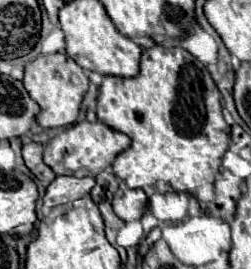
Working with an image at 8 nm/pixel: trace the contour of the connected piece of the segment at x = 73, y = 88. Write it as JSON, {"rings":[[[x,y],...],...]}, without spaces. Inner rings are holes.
{"rings":[[[42,54],[34,58],[24,68],[24,88],[28,90],[30,98],[40,106],[40,112],[36,114],[36,122],[42,128],[56,128],[56,126],[70,126],[78,118],[78,108],[82,104],[82,98],[88,90],[88,76],[84,70],[66,54]]]}

